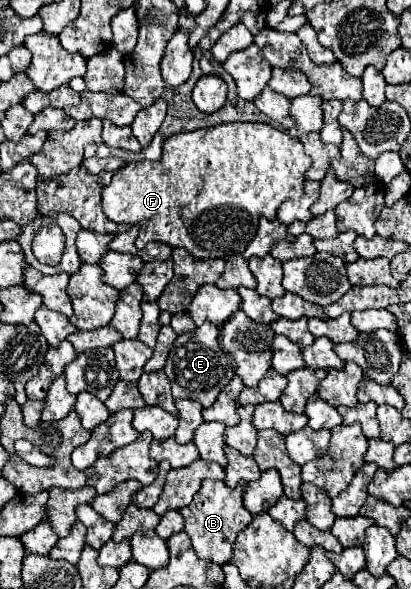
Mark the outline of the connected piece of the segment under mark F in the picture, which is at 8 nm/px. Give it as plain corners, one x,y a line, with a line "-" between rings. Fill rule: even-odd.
223,123
209,129
177,133
165,139
161,161
127,163
113,175
113,181
101,191
103,213
115,223
139,225
135,247
159,241
169,247
185,247
195,259
229,259
231,255
241,255
253,241
261,215
275,219
283,201
303,195
305,171
309,167
311,159
303,153
301,141
271,125

